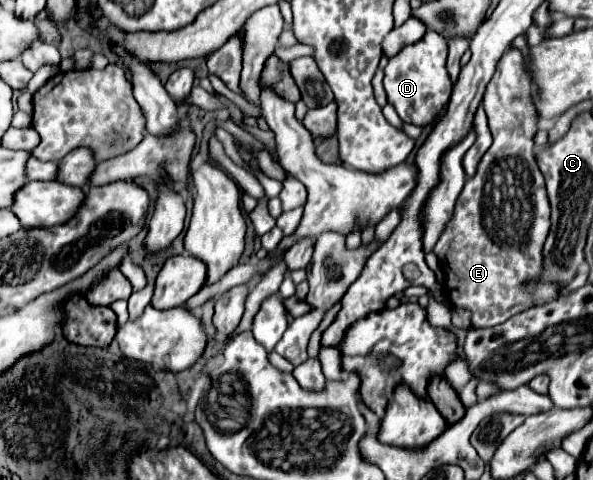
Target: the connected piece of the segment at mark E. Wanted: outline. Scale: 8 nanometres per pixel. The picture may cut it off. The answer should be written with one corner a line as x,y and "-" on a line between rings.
507,47
497,63
495,75
489,81
483,107
489,119
489,131
493,135
493,145
479,161
475,177
467,179
453,217
439,235
433,253
443,259
445,271
445,295
453,307
463,307
473,313
473,327
493,327
505,323
509,317
527,311
537,305
545,305
561,295
557,283
543,283
539,277
543,273
543,243
549,233
549,201
545,191
545,179
537,167
533,155
533,135
537,131
537,113
531,103
529,77
525,73
523,55
515,47

